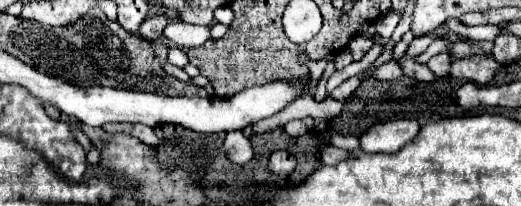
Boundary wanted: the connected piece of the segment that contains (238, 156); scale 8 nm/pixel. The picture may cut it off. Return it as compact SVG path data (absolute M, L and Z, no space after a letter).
M228 132L226 140L224 140L224 152L228 158L232 158L232 162L238 164L246 164L252 158L252 146L250 140L240 132Z

